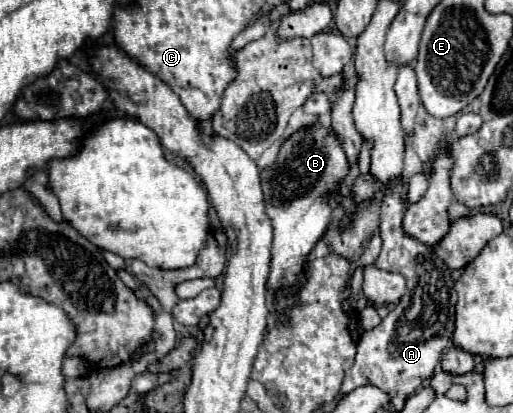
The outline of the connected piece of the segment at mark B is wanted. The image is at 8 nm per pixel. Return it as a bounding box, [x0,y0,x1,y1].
[261,123,349,325]

